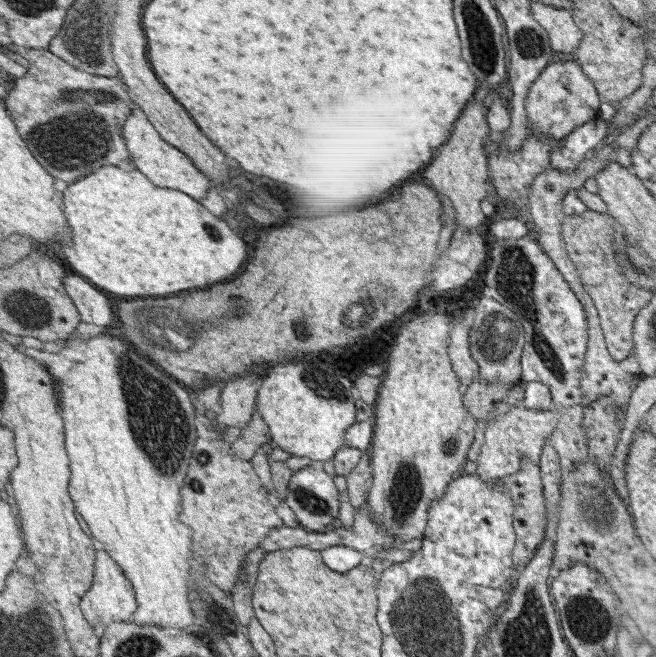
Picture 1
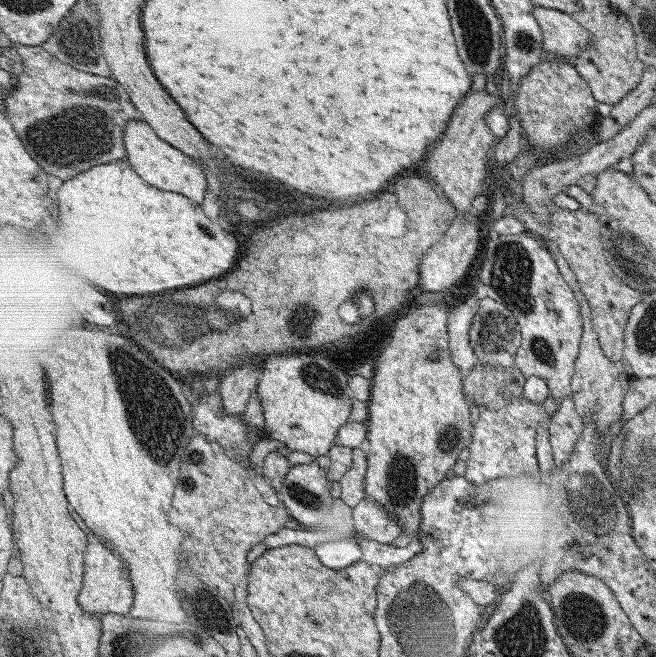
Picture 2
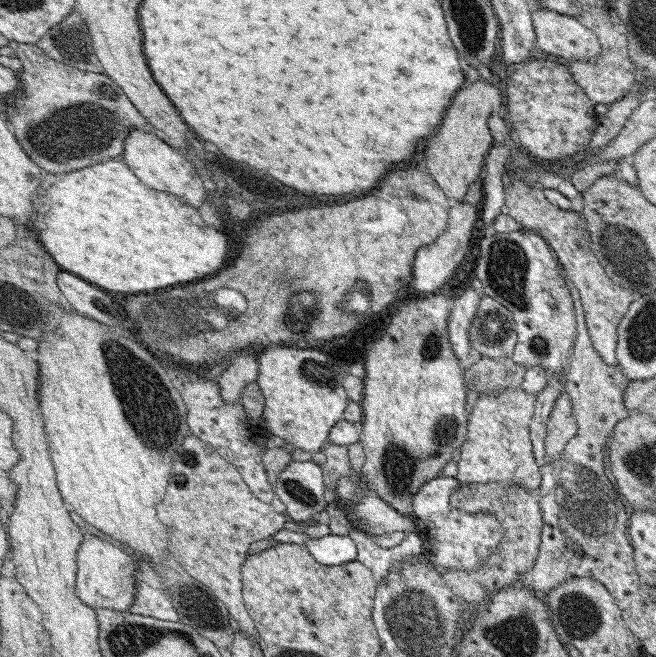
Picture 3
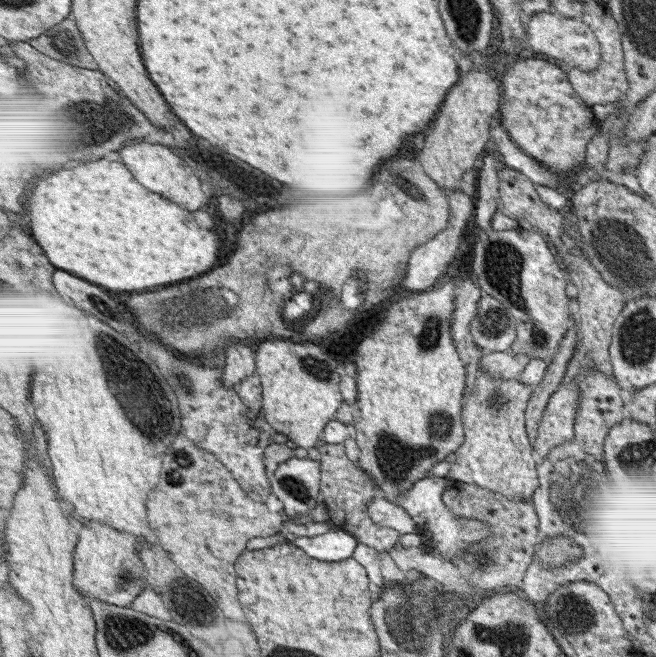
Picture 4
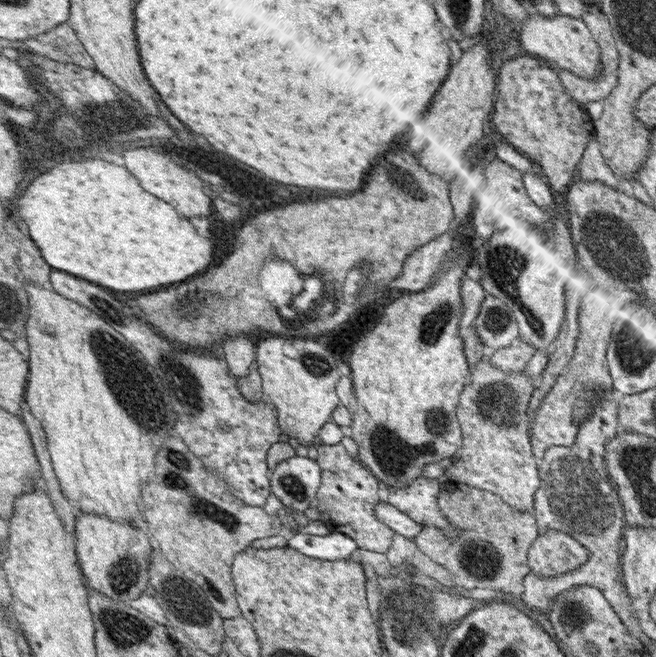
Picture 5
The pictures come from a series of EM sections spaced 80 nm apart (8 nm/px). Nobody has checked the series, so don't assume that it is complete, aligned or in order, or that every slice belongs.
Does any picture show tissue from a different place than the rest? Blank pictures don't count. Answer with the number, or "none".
none

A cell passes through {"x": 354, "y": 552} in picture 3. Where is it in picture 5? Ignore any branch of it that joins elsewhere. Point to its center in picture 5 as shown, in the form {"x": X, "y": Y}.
{"x": 337, "y": 545}

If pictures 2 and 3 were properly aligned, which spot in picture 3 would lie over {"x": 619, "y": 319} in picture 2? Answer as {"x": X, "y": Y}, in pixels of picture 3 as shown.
{"x": 619, "y": 319}

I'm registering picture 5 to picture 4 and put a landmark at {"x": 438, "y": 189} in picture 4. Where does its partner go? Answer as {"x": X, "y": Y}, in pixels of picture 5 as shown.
{"x": 441, "y": 191}

